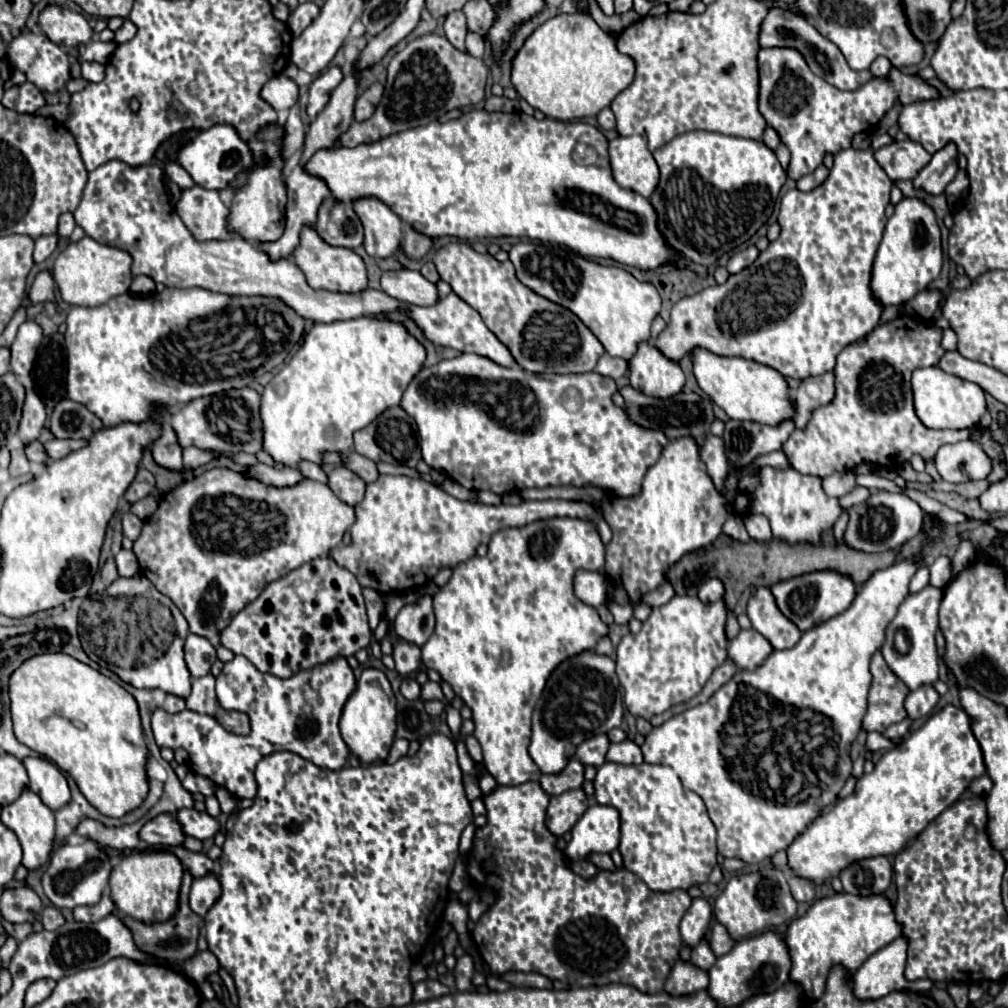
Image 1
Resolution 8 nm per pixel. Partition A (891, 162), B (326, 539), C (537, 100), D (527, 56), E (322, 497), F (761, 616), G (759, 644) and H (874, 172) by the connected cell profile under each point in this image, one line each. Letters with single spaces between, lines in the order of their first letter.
A
B E
C D
F
G
H

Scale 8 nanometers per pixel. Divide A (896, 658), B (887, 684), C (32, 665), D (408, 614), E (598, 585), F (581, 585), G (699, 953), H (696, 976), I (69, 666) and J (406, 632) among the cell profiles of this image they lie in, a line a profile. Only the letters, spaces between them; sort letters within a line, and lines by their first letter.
A
B
C I
D J
E F
G
H

